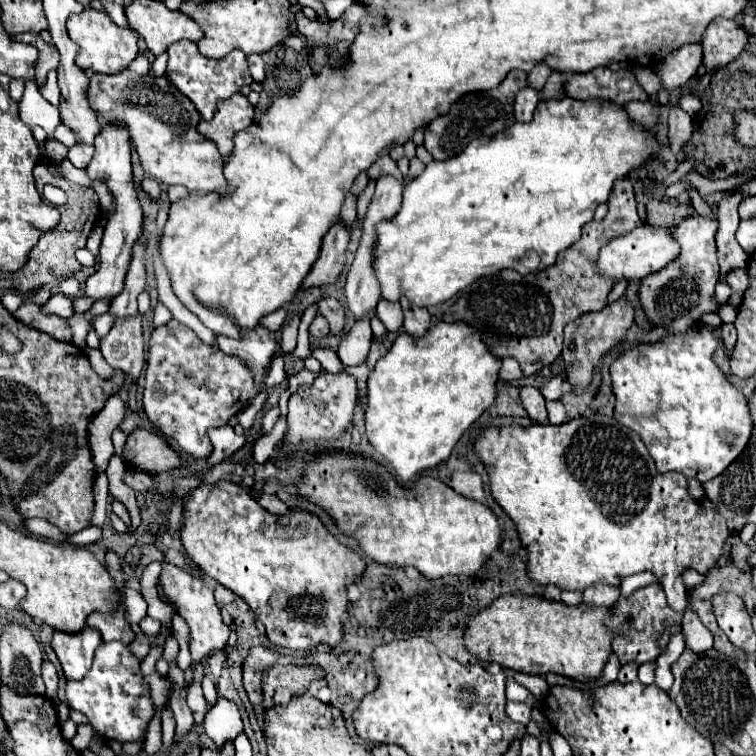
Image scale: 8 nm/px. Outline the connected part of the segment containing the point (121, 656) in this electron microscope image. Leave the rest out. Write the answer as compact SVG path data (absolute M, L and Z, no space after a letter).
M103 642L95 652L95 660L87 672L87 678L79 682L67 682L65 694L69 708L81 710L97 734L107 740L139 740L147 722L155 714L155 706L149 696L149 686L143 680L139 660L121 642Z

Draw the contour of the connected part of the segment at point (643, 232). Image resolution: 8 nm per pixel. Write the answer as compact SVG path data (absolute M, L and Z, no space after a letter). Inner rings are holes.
M641 224L627 234L611 238L599 250L597 274L605 276L607 280L613 280L613 282L641 280L647 274L653 274L655 270L661 270L663 266L667 266L667 262L677 258L677 254L679 254L679 246L675 246L675 240L671 238L671 230L661 230L661 228L653 228L649 224Z

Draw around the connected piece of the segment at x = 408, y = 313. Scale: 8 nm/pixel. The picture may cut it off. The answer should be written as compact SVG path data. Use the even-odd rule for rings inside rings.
M401 298L401 306L403 306L403 314L405 314L405 322L403 322L405 332L411 334L413 338L425 336L425 332L429 330L429 324L431 324L429 312L425 308L419 308L411 302L407 302L407 298Z

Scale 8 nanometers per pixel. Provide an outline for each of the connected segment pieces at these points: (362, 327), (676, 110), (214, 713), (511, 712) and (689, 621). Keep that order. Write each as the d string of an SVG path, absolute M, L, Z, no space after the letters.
M376 309L370 310L364 317L363 322L357 322L347 334L343 334L337 356L343 362L343 366L357 366L367 358L373 332L371 332L370 319L375 315Z
M671 106L669 114L669 146L677 158L683 158L683 146L689 142L693 132L691 116L685 114L679 106Z
M217 698L213 708L205 716L205 732L213 738L215 746L221 746L227 740L235 740L243 730L243 720L239 706L233 700Z
M507 702L507 716L513 718L515 722L527 726L531 720L531 706L523 702Z
M687 614L687 618L683 618L683 638L685 648L691 652L707 652L713 648L713 634L699 618L695 618L695 614Z

